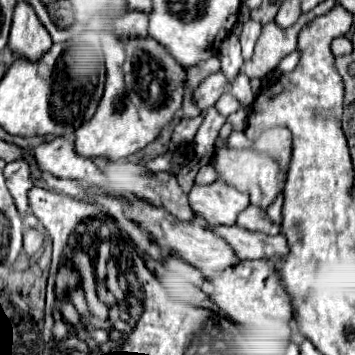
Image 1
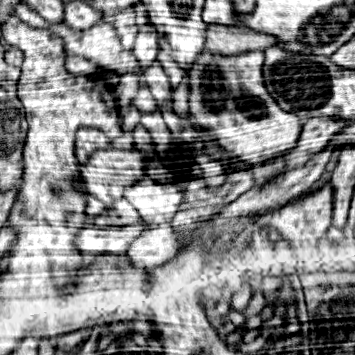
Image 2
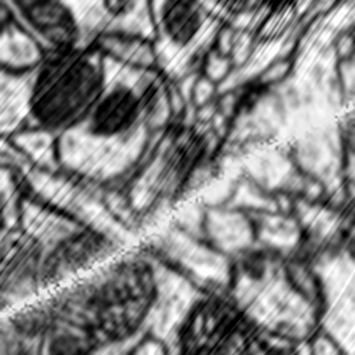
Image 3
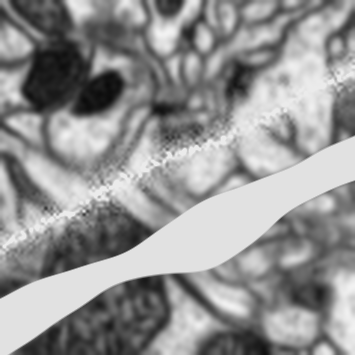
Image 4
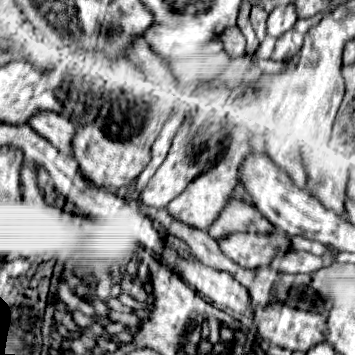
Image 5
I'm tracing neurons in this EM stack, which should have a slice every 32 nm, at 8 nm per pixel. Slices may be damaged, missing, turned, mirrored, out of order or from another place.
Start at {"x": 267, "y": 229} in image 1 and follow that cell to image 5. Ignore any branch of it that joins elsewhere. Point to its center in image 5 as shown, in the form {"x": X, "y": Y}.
{"x": 243, "y": 218}

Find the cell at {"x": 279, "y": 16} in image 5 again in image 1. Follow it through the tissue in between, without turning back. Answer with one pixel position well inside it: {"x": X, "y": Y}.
{"x": 289, "y": 12}

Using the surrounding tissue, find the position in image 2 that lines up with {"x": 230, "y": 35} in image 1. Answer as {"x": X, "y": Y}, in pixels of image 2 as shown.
{"x": 148, "y": 25}

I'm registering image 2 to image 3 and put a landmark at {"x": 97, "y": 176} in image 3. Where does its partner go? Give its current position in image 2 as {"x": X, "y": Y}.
{"x": 261, "y": 161}

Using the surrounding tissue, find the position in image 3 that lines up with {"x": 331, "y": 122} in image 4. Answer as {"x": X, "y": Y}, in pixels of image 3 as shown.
{"x": 338, "y": 142}

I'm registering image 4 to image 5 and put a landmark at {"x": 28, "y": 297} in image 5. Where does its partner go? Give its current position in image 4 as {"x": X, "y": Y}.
{"x": 25, "y": 274}

